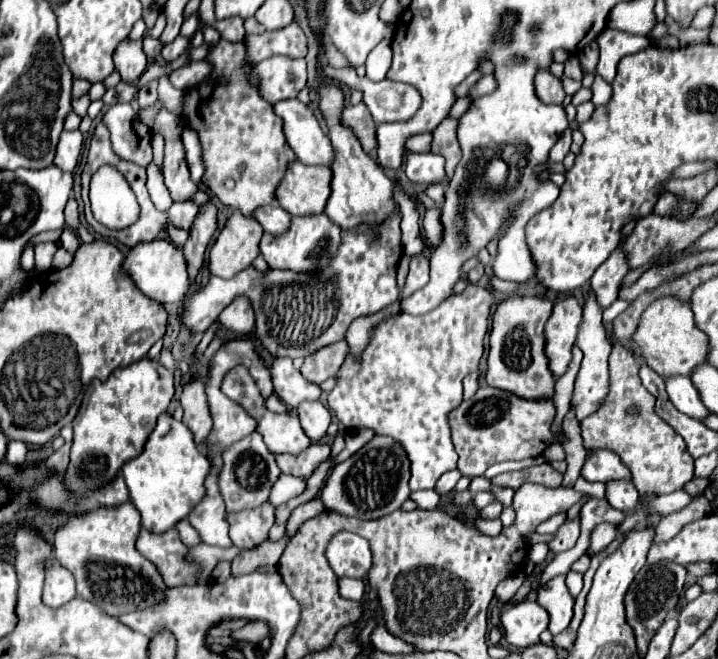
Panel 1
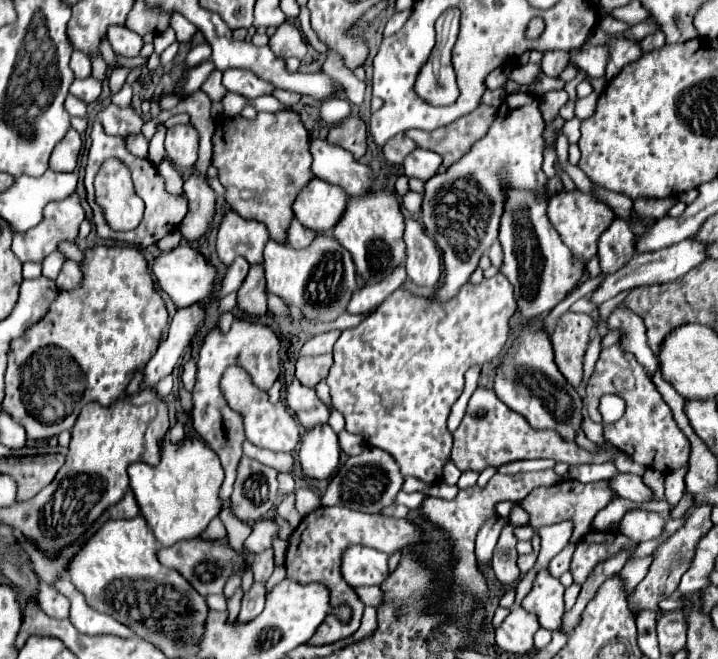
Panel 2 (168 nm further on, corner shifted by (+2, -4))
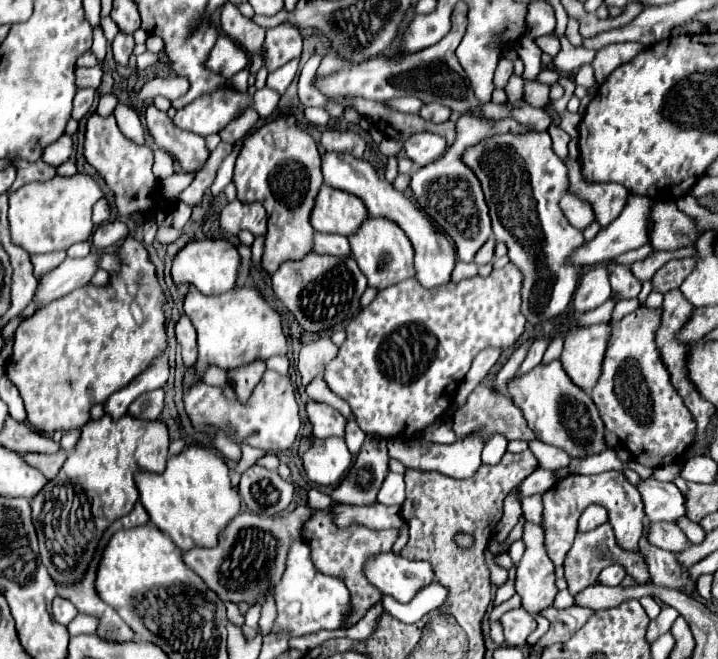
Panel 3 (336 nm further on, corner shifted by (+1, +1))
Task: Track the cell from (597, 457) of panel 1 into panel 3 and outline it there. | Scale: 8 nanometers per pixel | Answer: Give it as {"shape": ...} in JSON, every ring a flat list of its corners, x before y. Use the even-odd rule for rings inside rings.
{"shape":[[653,476,641,480,637,490,645,504,645,514,651,522,675,522,685,514,685,498,673,482,659,482]]}

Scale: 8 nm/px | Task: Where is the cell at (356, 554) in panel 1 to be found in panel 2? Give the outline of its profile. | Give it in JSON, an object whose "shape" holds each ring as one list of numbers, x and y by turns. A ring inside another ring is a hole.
{"shape":[[352,545,346,549,342,557,342,575,352,587,362,587,362,585,380,587,390,575,388,555,370,547]]}

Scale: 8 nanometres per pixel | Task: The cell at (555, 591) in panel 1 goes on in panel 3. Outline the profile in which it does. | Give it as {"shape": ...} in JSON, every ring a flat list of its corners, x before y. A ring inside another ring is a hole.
{"shape":[[527,522,523,542,527,544,527,550,517,564,515,590,523,600,523,608,537,616,553,606,559,592,555,586,555,566,547,556,545,532,539,526]]}

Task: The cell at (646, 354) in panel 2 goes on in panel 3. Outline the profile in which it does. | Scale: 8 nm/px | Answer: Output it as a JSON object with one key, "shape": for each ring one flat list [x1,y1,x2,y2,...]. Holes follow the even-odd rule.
{"shape":[[607,266,611,270,611,288,613,298,617,300,631,300,641,292,639,280,631,274,629,266]]}

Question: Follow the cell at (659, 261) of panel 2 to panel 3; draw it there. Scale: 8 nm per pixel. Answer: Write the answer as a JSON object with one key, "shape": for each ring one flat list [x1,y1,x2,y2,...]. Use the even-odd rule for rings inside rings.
{"shape":[[603,264,593,266,583,272,579,286,573,296,573,308,579,312,589,312,597,306,601,306,611,294,609,284,609,272]]}

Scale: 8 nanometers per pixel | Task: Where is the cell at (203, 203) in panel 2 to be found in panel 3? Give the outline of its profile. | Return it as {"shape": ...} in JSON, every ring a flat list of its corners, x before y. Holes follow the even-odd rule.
{"shape":[[149,104,145,110,145,122,149,132,153,134,159,148,169,152,173,158,179,160,183,170,195,174,201,170,209,158,209,150,205,146,205,140,195,134,187,134,185,130,179,130,171,118,161,112,155,104]]}

